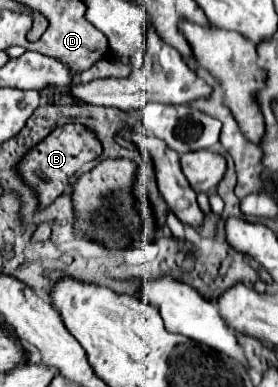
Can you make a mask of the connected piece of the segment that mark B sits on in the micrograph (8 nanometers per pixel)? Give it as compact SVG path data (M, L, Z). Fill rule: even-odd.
M66 124L56 128L46 140L42 140L38 146L34 146L34 150L28 152L28 158L24 158L20 162L20 176L36 188L38 198L42 208L48 206L50 202L54 202L60 194L64 194L70 178L90 166L92 162L96 162L102 154L102 144L98 142L98 138L94 136L94 132L90 132L88 128L84 128L82 124Z

